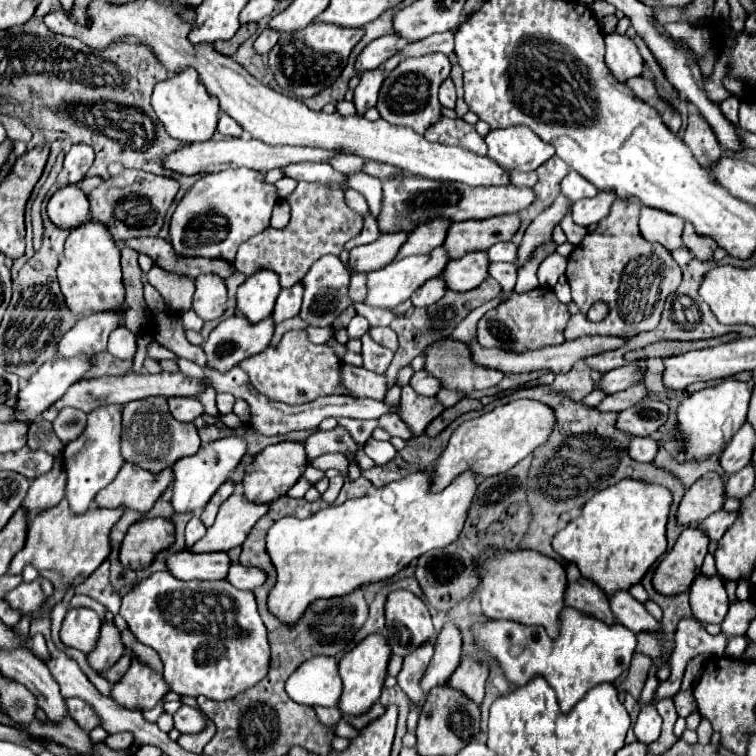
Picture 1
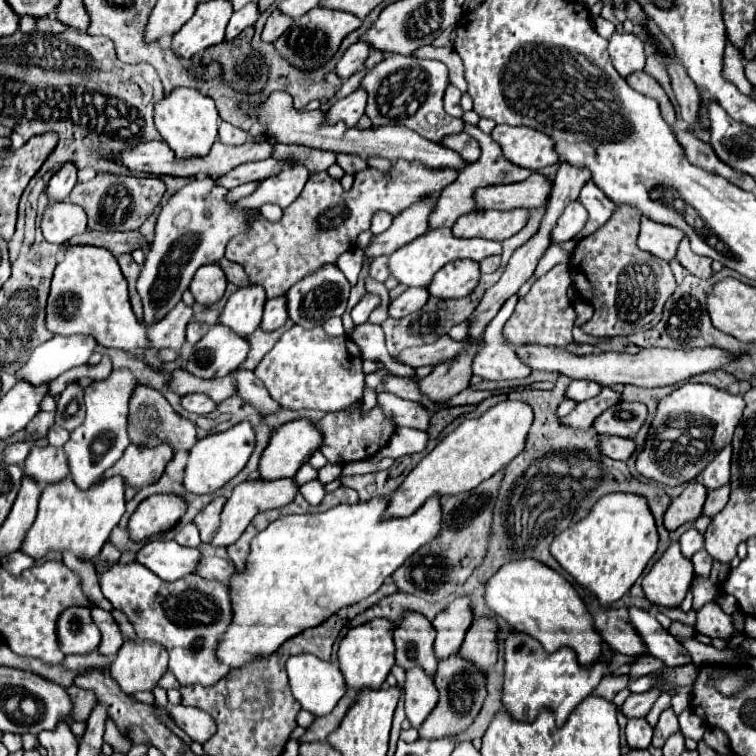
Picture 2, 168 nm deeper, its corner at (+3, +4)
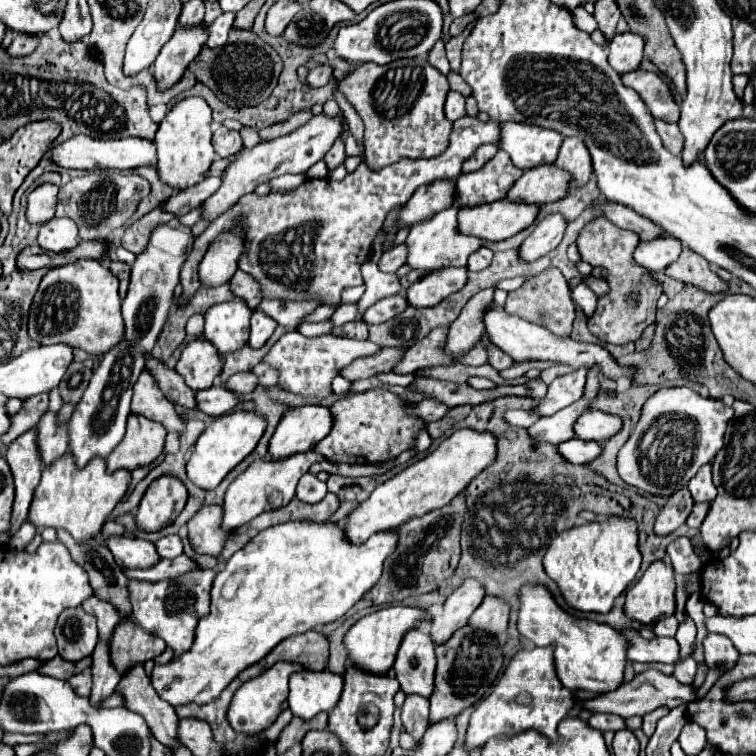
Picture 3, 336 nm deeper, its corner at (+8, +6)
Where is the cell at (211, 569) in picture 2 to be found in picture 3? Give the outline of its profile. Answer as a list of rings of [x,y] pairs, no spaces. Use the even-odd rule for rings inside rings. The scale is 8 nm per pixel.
[[[182,554],[180,558],[174,560],[160,560],[158,566],[152,566],[148,570],[124,570],[124,574],[128,578],[140,578],[140,580],[148,580],[148,582],[158,582],[158,580],[168,580],[168,578],[178,578],[190,570],[196,570],[198,562],[192,560],[190,556]]]

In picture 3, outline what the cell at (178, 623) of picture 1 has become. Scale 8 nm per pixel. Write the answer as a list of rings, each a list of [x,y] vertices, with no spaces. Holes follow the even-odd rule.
[[[192,570],[180,578],[146,582],[128,578],[128,594],[132,604],[132,620],[140,624],[148,634],[162,638],[172,650],[174,658],[192,648],[198,620],[210,612],[210,588],[214,582],[214,570]]]

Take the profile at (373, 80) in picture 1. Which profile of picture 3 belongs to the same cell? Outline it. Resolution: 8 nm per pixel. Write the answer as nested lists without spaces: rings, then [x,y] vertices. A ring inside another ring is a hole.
[[[320,112],[320,114],[312,116],[310,122],[306,122],[304,126],[300,126],[298,130],[294,130],[294,132],[282,136],[282,138],[262,142],[256,148],[246,148],[224,170],[224,182],[222,182],[220,190],[216,194],[212,194],[212,198],[208,198],[202,204],[202,218],[208,218],[208,220],[218,218],[222,212],[226,212],[230,206],[234,206],[240,196],[254,192],[256,186],[260,186],[264,182],[270,182],[276,176],[304,174],[310,166],[314,166],[318,160],[322,160],[326,156],[326,152],[332,148],[332,144],[340,138],[342,124],[344,124],[342,116],[328,116],[328,114]]]

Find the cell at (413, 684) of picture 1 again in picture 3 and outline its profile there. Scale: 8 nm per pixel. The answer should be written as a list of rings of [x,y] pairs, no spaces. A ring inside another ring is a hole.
[[[408,694],[402,706],[402,724],[408,734],[412,734],[414,740],[420,740],[424,736],[424,730],[428,728],[428,710],[430,700],[420,694]]]

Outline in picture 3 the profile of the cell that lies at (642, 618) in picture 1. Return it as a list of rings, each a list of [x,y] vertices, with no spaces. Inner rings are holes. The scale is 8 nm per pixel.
[[[694,656],[688,658],[678,658],[674,664],[674,678],[680,682],[694,682],[694,674],[696,674],[696,660]]]

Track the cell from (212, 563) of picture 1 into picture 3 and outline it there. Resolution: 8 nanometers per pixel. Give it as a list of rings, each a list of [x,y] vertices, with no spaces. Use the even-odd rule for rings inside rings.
[[[110,538],[108,550],[112,550],[116,562],[122,568],[152,568],[160,562],[160,554],[154,542],[138,538]]]

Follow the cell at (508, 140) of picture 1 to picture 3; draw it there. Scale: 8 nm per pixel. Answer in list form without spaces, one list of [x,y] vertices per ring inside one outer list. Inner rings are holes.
[[[516,122],[500,124],[498,148],[510,154],[510,160],[516,164],[516,168],[528,170],[540,164],[552,164],[558,156],[560,144],[562,136],[554,130]]]

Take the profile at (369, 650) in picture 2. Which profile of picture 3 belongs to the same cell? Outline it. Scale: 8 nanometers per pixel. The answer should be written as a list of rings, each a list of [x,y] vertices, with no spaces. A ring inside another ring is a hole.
[[[388,606],[360,618],[344,636],[344,646],[348,650],[350,662],[356,668],[362,668],[372,674],[386,674],[392,668],[392,662],[396,658],[400,638],[408,628],[414,628],[414,624],[422,618],[424,618],[424,612],[420,608],[410,608],[410,606]]]

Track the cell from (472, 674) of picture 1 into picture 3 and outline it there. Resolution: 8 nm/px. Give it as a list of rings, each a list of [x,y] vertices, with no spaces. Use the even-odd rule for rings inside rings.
[[[484,598],[468,620],[472,630],[482,630],[484,634],[498,638],[508,628],[510,606],[498,598]]]

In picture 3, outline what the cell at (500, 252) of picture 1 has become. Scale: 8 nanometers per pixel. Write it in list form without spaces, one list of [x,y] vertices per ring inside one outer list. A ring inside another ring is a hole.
[[[450,206],[450,208],[434,214],[430,220],[410,228],[410,234],[404,242],[406,250],[408,250],[406,266],[410,270],[432,272],[432,270],[442,270],[446,266],[466,266],[468,256],[482,248],[480,238],[466,236],[466,234],[458,232],[458,224],[456,224],[456,216],[452,216],[452,208],[456,208],[456,206]]]

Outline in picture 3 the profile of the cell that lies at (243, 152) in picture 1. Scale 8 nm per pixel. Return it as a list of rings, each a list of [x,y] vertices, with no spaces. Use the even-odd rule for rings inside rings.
[[[78,134],[64,144],[52,150],[52,158],[62,168],[78,170],[96,170],[96,168],[138,168],[138,166],[156,166],[156,144],[146,138],[120,138],[120,140],[96,140],[84,134]]]

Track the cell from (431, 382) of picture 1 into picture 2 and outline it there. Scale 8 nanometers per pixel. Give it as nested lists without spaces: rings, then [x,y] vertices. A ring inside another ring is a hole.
[[[511,296],[485,328],[483,348],[473,360],[473,374],[481,376],[483,380],[513,380],[527,378],[531,374],[531,368],[525,366],[515,354],[515,346],[509,346],[509,340],[503,336],[503,326],[513,314],[515,304],[517,296]]]

